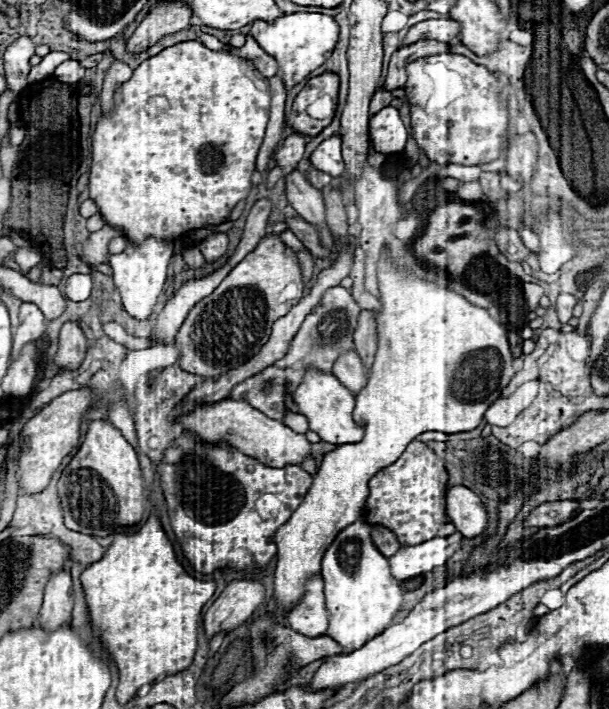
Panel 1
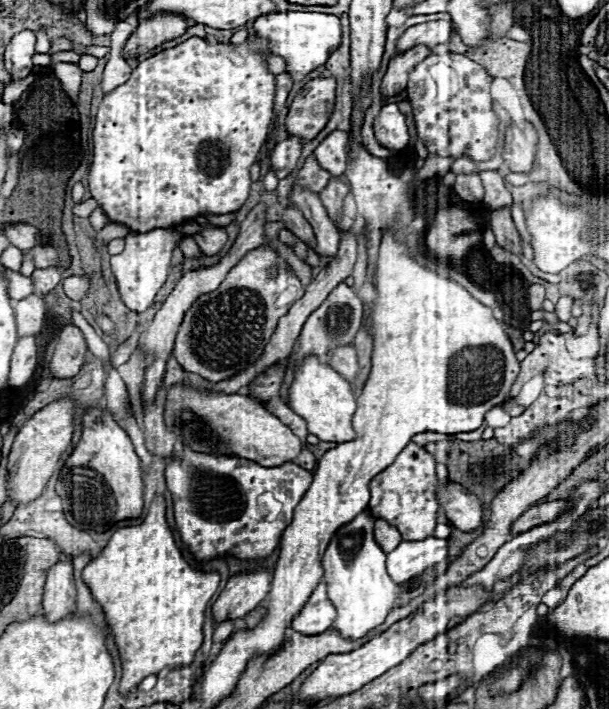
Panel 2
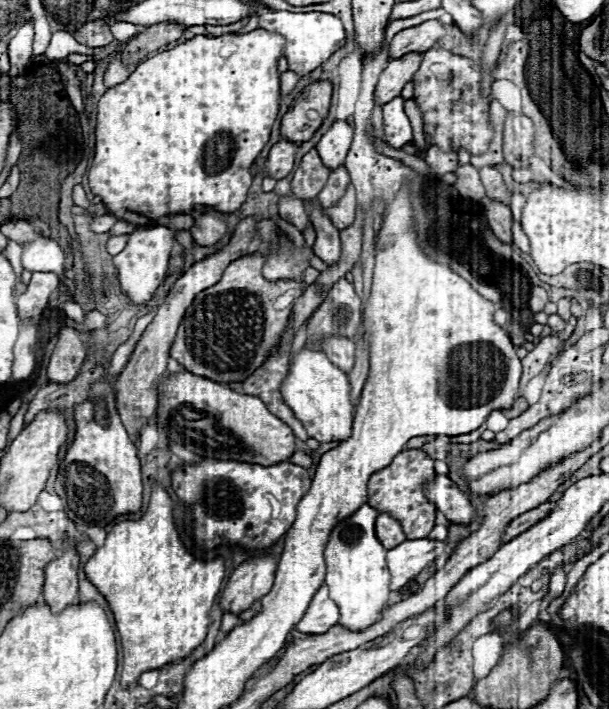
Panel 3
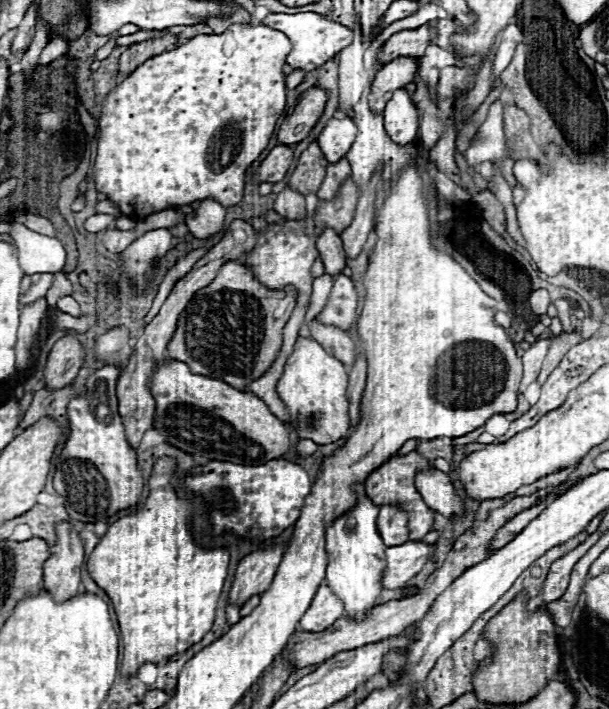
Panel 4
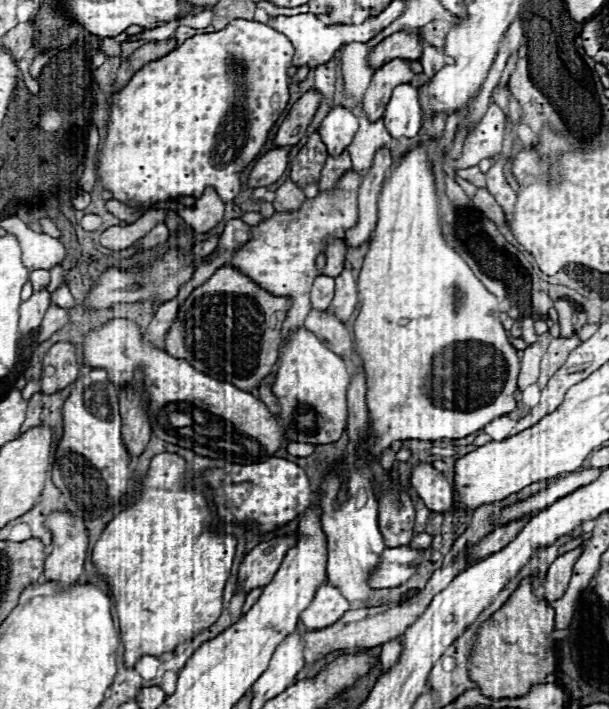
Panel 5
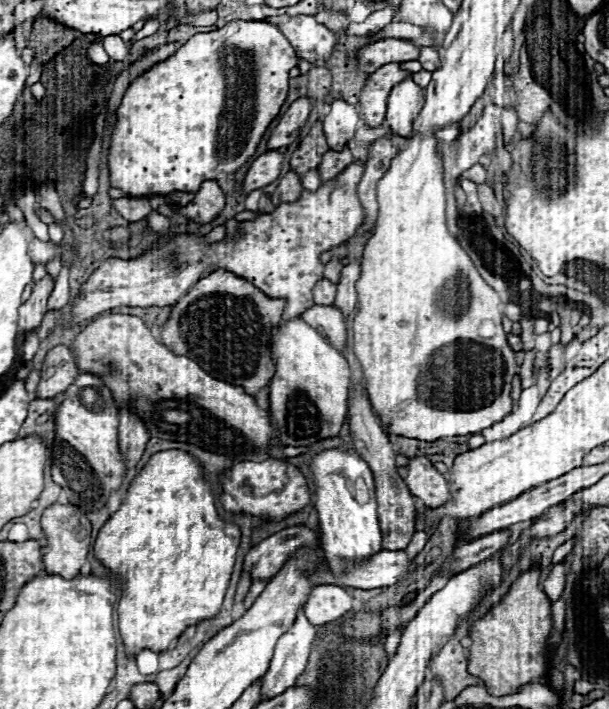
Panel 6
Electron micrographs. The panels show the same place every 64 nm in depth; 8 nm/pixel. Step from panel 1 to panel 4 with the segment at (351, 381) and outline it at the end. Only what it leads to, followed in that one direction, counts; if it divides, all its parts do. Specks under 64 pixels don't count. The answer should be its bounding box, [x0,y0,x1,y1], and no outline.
[310,320,354,366]

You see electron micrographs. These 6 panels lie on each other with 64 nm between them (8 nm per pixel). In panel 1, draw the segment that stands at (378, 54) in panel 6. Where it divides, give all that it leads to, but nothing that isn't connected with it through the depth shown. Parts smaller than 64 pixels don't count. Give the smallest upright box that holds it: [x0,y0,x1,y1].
[404,18,460,46]

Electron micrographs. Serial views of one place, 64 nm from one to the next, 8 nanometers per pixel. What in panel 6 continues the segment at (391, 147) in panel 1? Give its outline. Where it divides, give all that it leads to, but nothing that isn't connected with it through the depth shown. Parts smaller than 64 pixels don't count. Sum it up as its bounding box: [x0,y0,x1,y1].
[386,78,424,138]

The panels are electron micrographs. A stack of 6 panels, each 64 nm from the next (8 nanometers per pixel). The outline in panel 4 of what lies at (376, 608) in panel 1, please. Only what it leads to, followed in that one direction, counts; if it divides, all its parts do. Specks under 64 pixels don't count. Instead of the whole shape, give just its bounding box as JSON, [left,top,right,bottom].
[326,486,384,620]

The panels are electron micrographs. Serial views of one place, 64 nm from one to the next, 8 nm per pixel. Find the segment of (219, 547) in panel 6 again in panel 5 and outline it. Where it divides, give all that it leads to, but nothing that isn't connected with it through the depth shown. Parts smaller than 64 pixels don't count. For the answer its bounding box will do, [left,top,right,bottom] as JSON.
[92,454,236,668]

